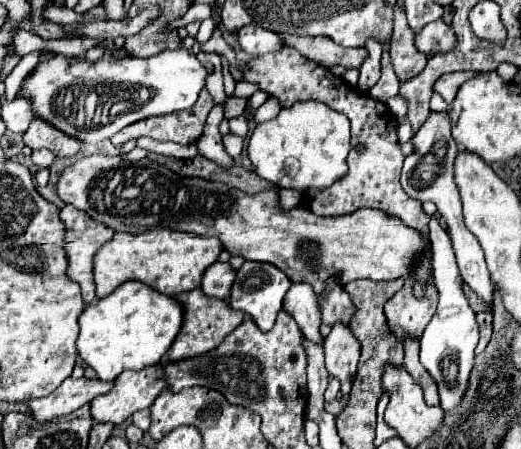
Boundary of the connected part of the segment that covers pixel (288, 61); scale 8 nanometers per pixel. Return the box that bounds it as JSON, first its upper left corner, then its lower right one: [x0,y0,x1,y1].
[244,47,428,239]

